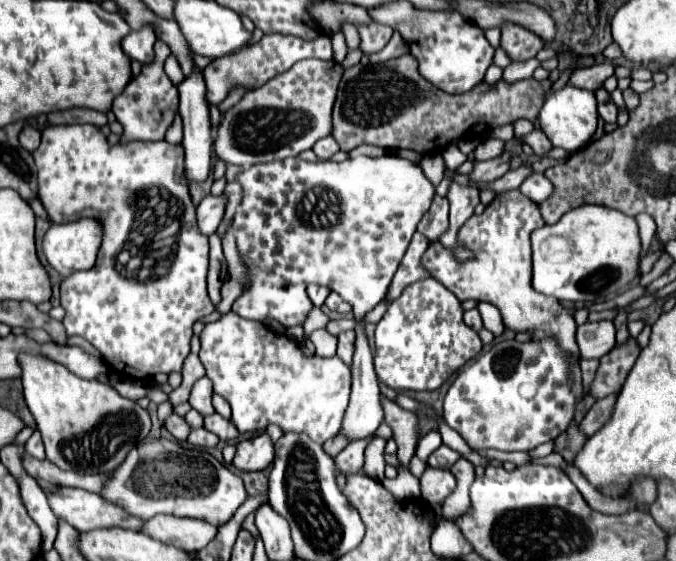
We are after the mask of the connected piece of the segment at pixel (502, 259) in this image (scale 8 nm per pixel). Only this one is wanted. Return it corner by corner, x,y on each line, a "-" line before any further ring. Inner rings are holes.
511,190
505,194
495,196
495,200
485,208
485,212
481,216
471,216
463,228
459,228
459,244
463,244
463,248
473,252
471,260
459,262
455,260
455,254
449,248
443,248
441,244
433,242
429,244
427,252
423,254
423,268
435,278
439,280
447,290
451,290
459,300
475,300
475,302
489,302
493,306
499,308
503,324
513,330
513,332
529,332
531,340
545,340
545,338
553,338
559,348
567,354
567,360
573,358
573,352
577,350
577,342
575,342
575,320
573,316
551,296
543,296
539,292
535,292
535,288
531,288
531,242
529,242
529,234
535,228
541,228
545,224
545,220
541,218
541,212
537,208
535,202
527,200
527,196
523,196
519,190

